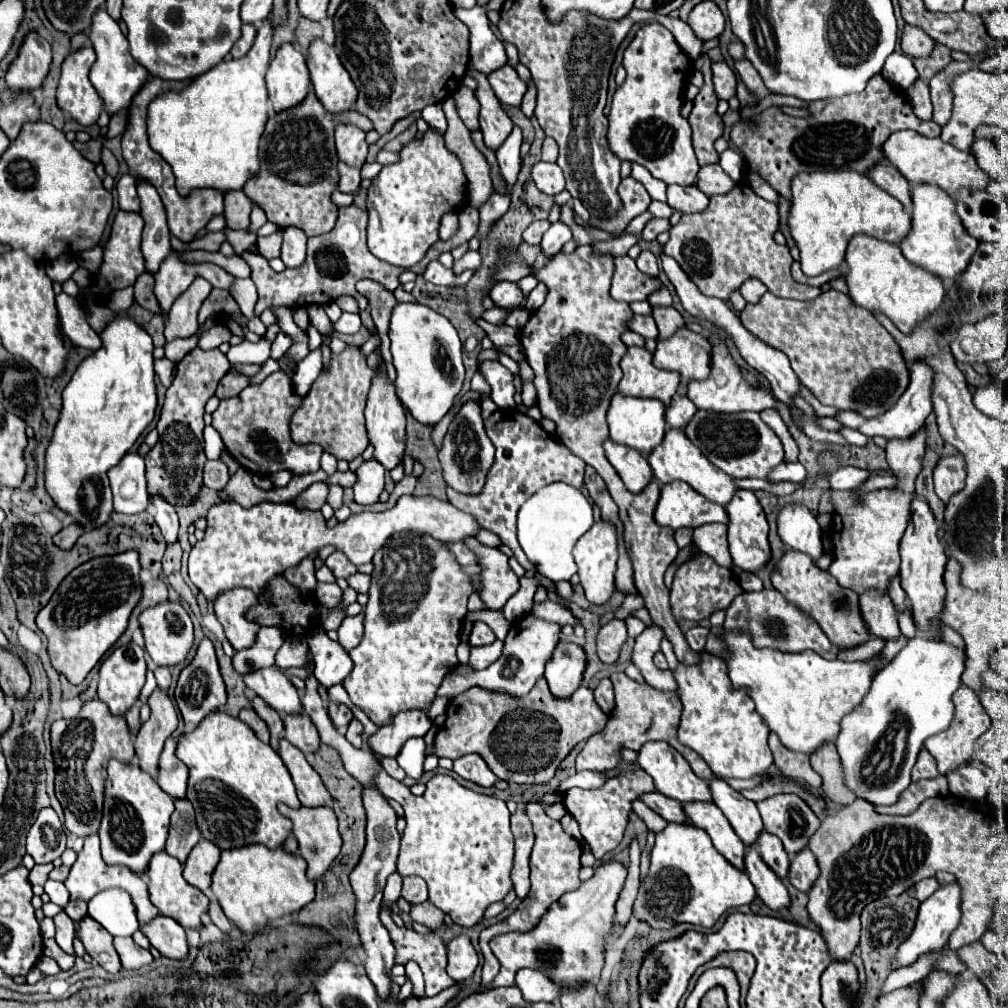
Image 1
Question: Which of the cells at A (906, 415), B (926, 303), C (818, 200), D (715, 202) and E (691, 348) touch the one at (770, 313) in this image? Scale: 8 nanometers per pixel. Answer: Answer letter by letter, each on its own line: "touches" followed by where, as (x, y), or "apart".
A: touches (889, 408)
B: touches (859, 306)
C: apart
D: touches (793, 298)
E: apart

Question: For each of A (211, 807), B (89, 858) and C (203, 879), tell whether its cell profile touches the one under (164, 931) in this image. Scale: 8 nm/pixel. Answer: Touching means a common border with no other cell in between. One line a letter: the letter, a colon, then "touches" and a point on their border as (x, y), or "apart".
A: apart
B: touches (150, 921)
C: apart

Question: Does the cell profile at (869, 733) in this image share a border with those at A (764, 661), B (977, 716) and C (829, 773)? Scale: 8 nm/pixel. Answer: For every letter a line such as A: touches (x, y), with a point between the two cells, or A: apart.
A: touches (858, 704)
B: touches (952, 719)
C: touches (845, 772)

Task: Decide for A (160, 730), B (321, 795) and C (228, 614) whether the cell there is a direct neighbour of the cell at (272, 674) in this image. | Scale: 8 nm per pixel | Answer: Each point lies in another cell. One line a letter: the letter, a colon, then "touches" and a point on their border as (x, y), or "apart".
A: apart
B: apart
C: apart

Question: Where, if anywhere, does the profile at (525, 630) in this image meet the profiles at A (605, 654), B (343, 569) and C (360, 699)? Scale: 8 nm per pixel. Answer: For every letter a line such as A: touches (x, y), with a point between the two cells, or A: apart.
A: apart
B: apart
C: touches (442, 681)

